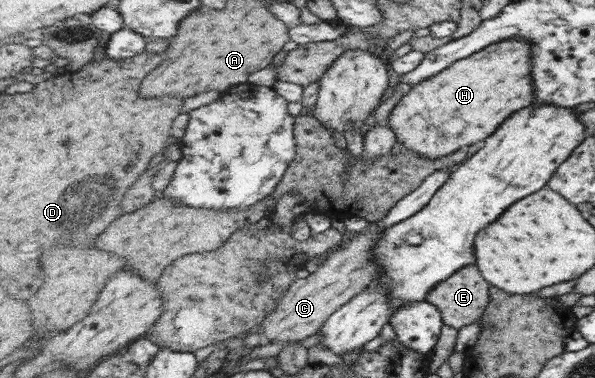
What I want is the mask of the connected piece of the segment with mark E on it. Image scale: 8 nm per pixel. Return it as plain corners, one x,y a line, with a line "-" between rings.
473,265
434,286
427,301
441,310
447,325
463,329
483,317
491,302
489,287
483,273

